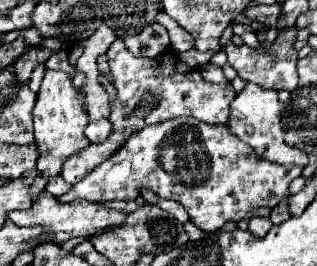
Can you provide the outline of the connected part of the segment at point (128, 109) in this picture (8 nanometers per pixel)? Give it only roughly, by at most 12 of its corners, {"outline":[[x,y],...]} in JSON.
{"outline":[[107,51],[112,133],[62,167],[80,181],[150,123],[226,123],[232,85],[212,85],[174,51]]}

